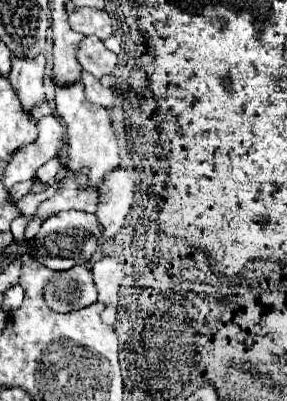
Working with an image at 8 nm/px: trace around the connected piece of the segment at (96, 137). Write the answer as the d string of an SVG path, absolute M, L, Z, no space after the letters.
M76 81L72 87L56 91L56 113L60 121L68 127L68 171L80 173L82 169L88 169L88 189L96 191L106 173L118 169L120 165L118 143L110 123L110 111L86 101L84 85Z

